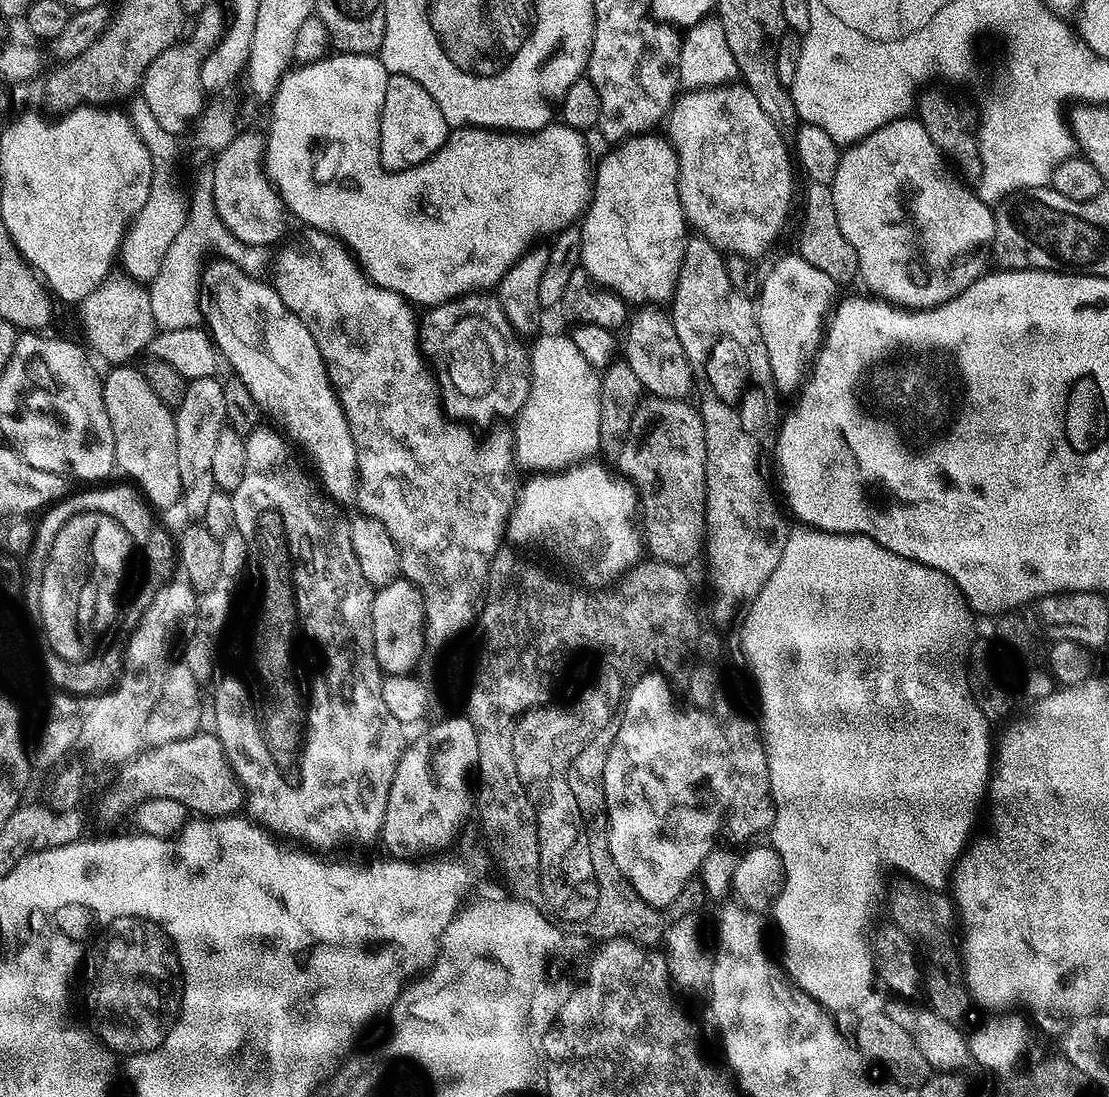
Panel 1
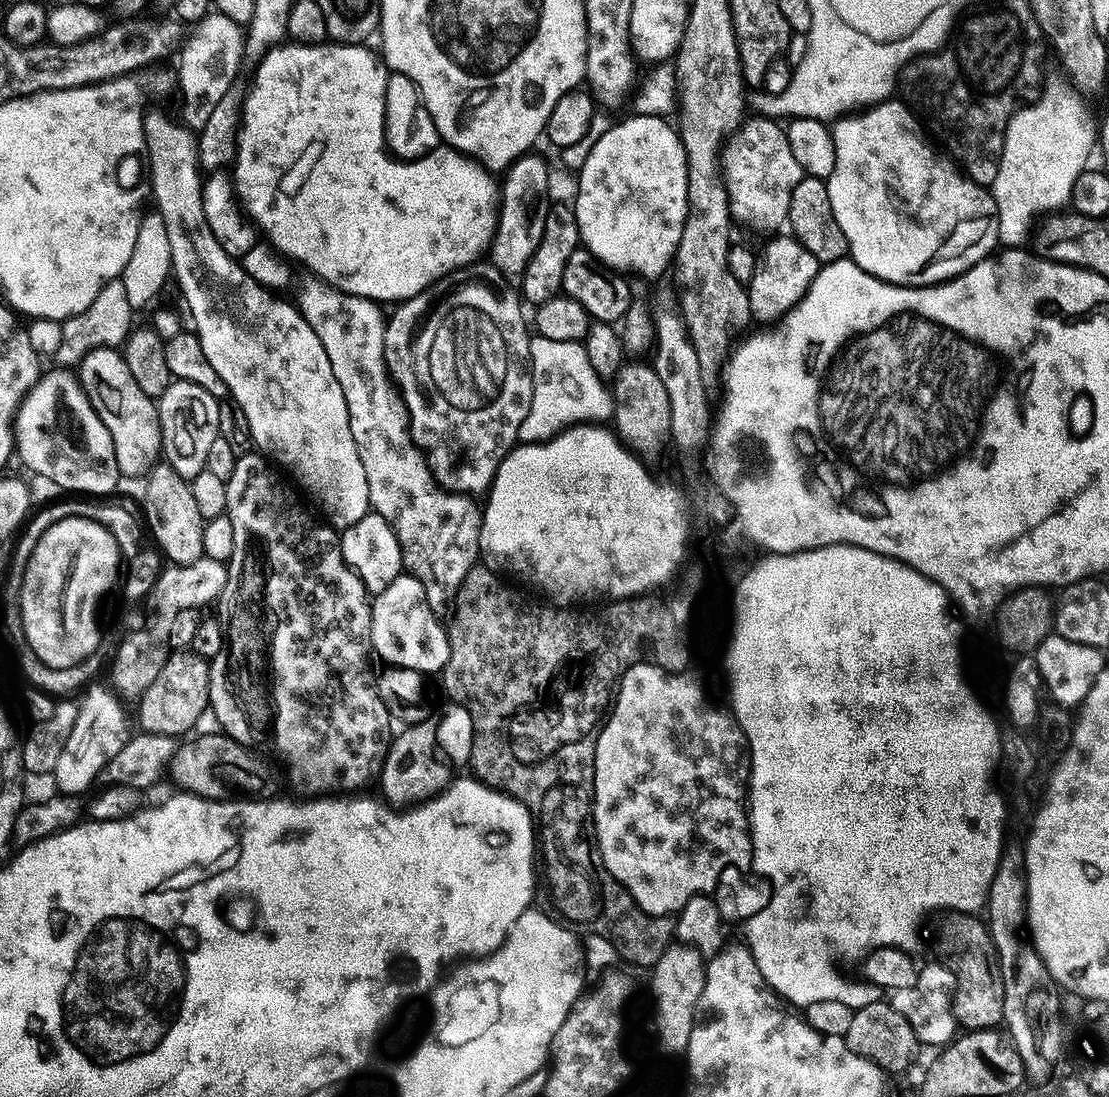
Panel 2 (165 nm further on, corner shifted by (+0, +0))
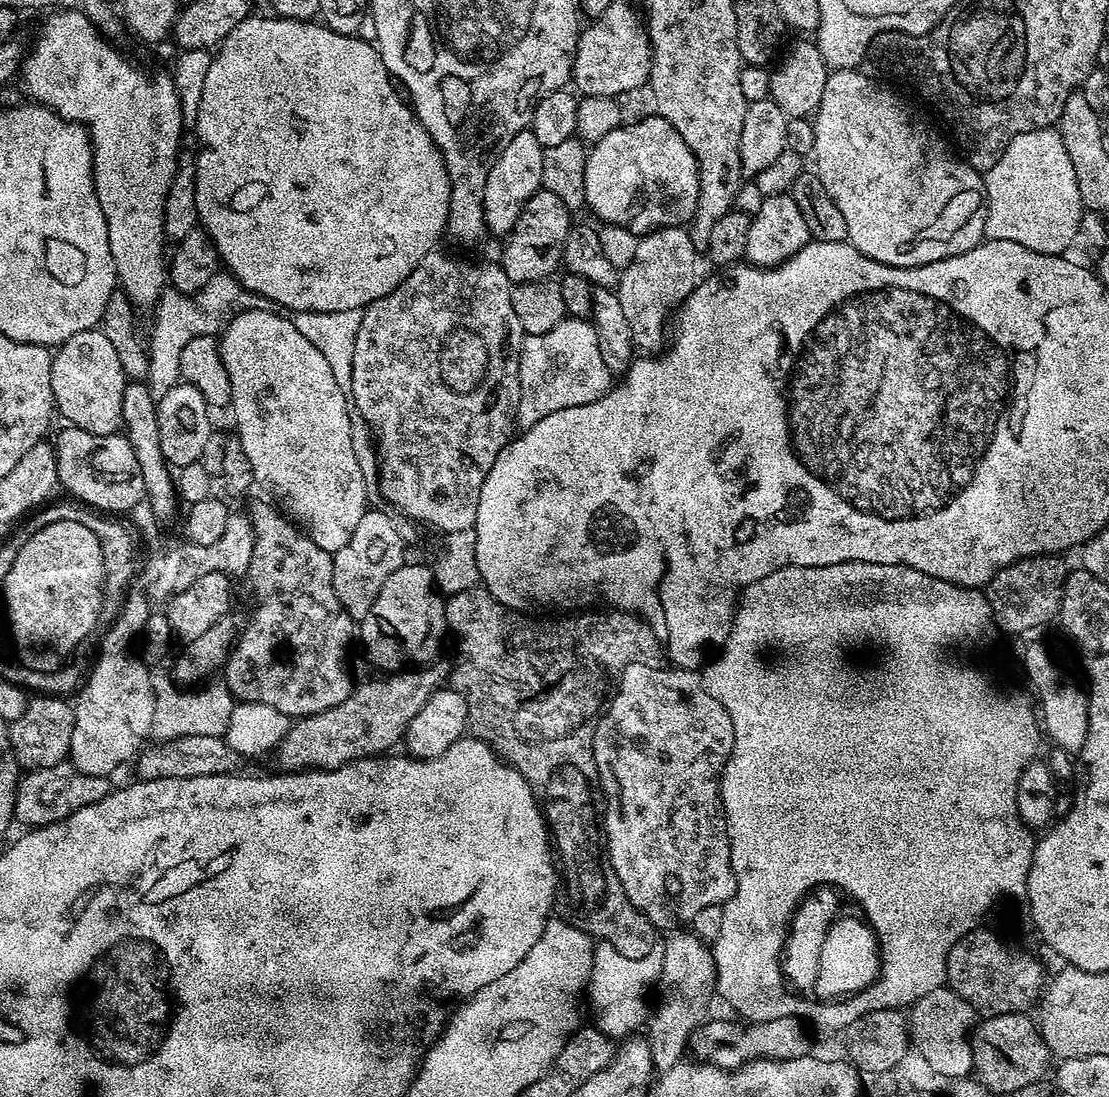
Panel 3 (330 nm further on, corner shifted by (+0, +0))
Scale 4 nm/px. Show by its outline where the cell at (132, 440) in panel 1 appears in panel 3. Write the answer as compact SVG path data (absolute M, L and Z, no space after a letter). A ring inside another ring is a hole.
M99 327L87 328L74 334L69 340L55 349L50 370L50 386L56 399L55 411L65 416L67 423L74 428L81 428L90 434L99 436L115 436L123 425L123 390L126 377L122 370L122 362L118 362L118 353Z

